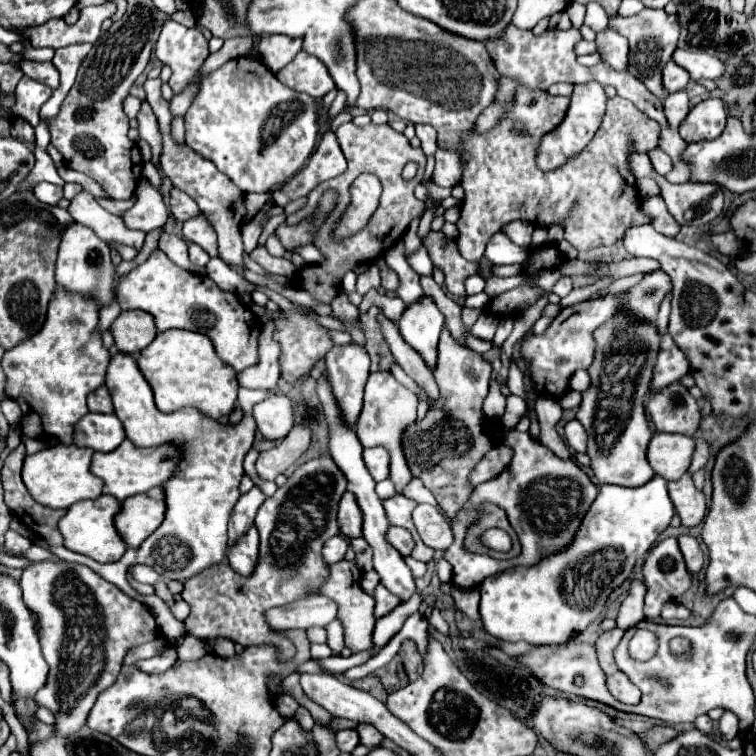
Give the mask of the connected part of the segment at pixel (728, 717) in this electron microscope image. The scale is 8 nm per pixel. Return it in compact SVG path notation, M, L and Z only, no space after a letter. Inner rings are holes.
M724 712L724 716L718 722L718 732L724 742L730 742L738 734L738 718L732 712Z

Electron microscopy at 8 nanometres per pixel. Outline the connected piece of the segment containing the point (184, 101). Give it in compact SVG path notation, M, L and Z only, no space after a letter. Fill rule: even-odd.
M194 82L194 84L190 84L182 94L178 94L178 96L174 96L174 98L170 100L170 112L172 112L174 118L186 114L188 106L190 106L194 94L196 94L196 90L198 90L198 88L196 88L196 82Z

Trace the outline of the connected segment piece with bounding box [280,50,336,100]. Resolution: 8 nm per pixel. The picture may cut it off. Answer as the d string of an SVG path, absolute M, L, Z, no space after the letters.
M304 50L296 54L294 62L286 64L280 70L280 82L296 92L310 94L316 100L324 98L330 90L336 88L326 66L322 66L318 58L314 58L312 54L306 54Z

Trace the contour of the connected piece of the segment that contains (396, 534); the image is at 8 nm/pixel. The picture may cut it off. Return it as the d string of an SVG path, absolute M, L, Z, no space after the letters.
M388 526L386 540L388 540L402 556L410 556L410 552L412 552L412 548L414 548L414 540L412 540L410 532L404 530L404 528L398 528L398 526Z

